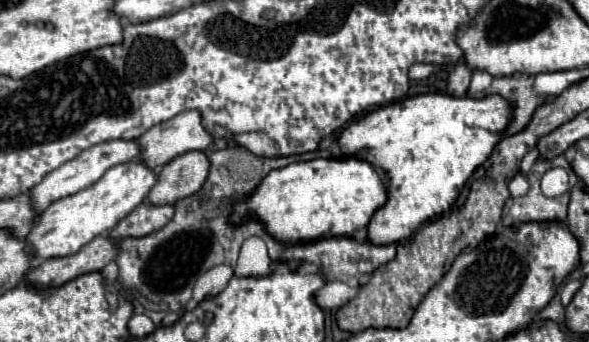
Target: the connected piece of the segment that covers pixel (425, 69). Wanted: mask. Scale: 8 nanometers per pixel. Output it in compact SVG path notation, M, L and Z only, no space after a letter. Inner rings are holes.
M412 64L410 66L410 78L412 80L422 80L428 78L434 72L434 68L430 64Z

